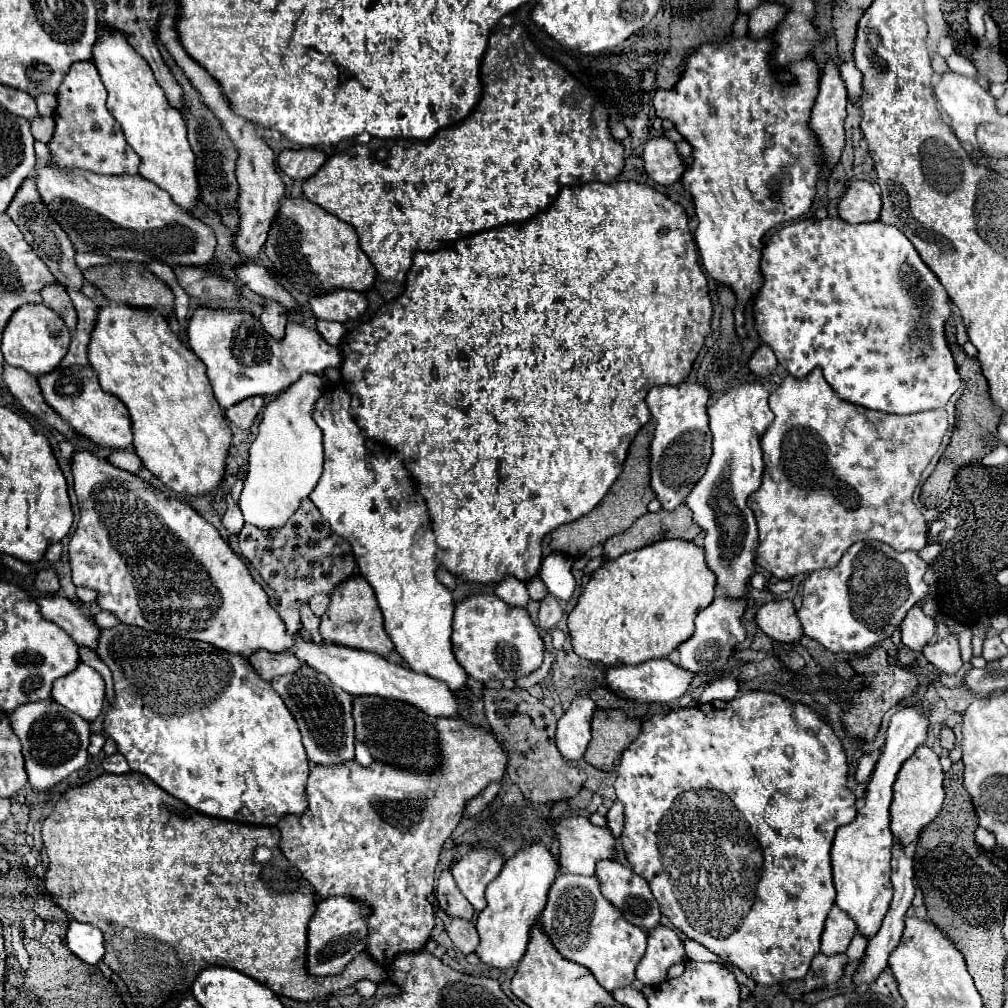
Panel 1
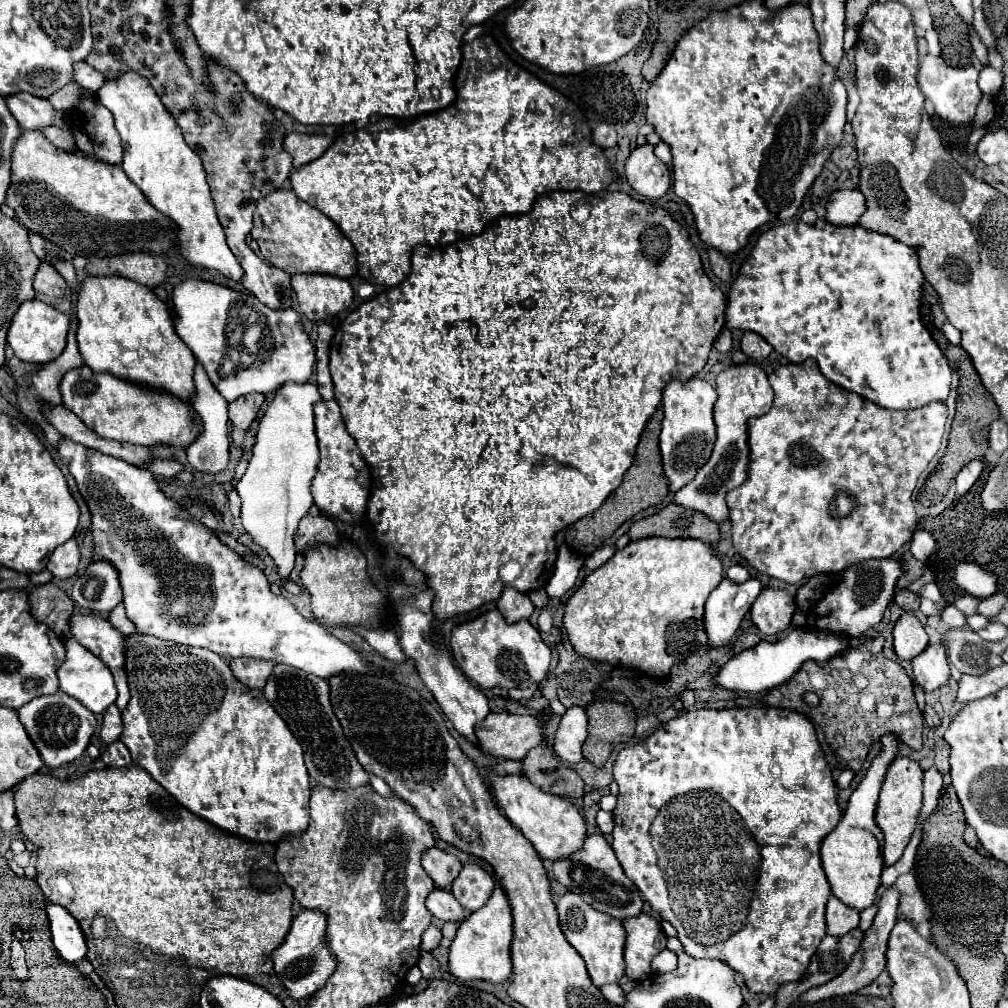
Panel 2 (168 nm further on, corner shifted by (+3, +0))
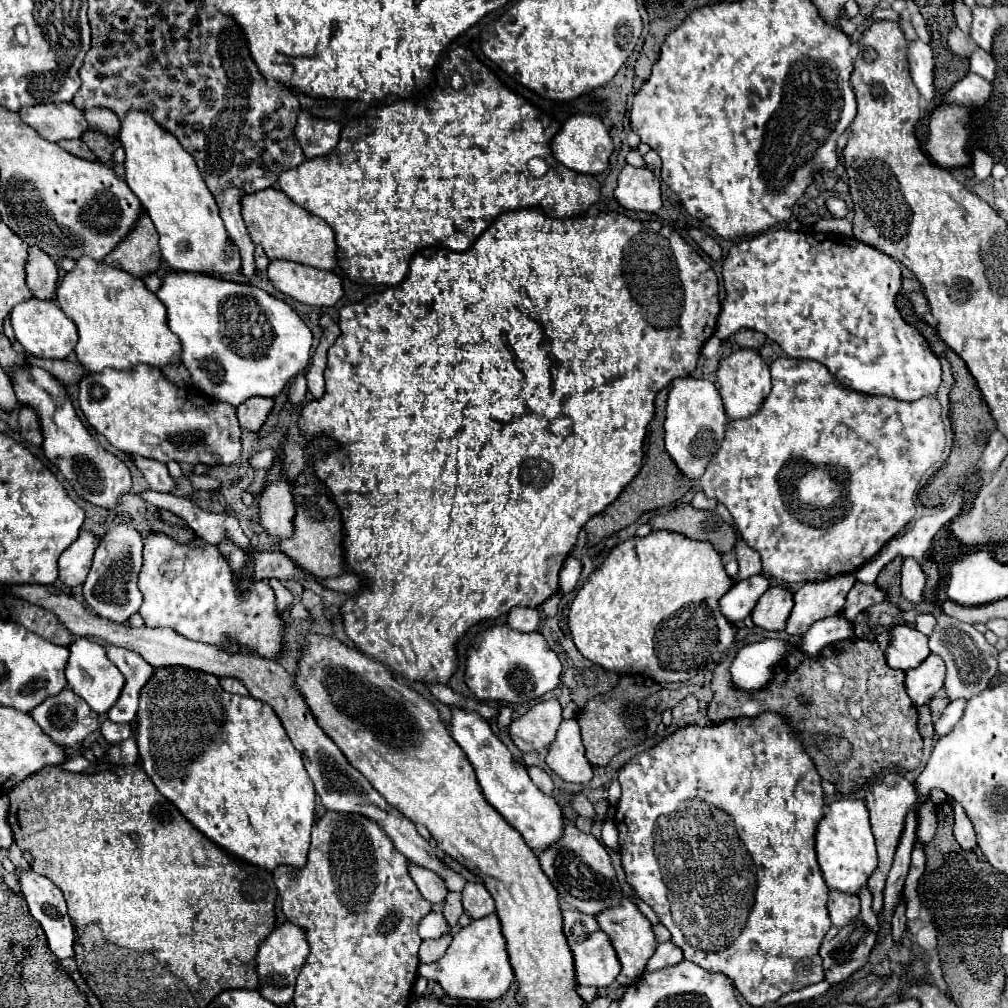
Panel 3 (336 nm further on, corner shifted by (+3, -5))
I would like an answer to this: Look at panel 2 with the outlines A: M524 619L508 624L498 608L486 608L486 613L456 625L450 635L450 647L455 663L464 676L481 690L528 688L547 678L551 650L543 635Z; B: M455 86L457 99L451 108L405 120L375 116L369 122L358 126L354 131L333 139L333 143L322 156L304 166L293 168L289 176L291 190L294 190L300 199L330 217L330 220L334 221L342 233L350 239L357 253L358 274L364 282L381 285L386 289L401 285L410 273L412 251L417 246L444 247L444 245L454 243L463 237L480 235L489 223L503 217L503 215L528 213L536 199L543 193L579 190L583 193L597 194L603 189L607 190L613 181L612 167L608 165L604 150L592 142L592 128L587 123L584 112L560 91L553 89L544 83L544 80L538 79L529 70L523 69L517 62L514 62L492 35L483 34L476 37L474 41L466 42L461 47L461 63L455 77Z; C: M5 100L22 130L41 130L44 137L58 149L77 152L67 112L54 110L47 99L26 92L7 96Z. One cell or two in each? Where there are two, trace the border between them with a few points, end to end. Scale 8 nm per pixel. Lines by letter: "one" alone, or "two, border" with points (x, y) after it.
A: one
B: one
C: two, border (68, 125), (60, 127), (51, 124), (41, 130)

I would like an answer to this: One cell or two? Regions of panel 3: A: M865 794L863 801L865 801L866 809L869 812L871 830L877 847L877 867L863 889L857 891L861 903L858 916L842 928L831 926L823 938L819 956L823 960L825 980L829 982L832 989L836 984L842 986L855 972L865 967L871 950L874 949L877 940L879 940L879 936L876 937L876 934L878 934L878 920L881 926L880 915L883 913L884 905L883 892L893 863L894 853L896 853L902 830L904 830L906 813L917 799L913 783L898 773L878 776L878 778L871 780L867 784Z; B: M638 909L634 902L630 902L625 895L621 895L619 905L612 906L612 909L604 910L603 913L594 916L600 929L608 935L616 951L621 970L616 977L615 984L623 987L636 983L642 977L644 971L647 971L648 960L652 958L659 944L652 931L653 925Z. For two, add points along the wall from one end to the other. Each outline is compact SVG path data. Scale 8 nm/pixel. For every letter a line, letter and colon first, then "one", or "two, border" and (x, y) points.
A: two, border (866, 885), (872, 898), (871, 907), (879, 915)
B: one

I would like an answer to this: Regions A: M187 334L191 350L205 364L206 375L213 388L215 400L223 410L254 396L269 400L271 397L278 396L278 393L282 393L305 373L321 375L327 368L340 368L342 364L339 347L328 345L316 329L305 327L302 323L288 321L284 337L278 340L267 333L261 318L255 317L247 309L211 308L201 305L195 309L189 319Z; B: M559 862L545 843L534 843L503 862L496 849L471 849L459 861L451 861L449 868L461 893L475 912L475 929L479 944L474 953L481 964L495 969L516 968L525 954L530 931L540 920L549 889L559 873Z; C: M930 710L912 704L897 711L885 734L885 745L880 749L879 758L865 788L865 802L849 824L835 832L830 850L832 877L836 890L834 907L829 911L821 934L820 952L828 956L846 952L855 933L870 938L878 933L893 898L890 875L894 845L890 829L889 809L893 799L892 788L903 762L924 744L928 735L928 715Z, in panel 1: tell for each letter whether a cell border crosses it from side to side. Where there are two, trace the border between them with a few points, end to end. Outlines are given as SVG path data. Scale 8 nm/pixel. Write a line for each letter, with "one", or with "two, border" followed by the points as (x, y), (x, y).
A: one
B: two, border (504, 862), (498, 873), (487, 885), (485, 890), (486, 904), (477, 913)
C: two, border (835, 904), (848, 914), (858, 931)

